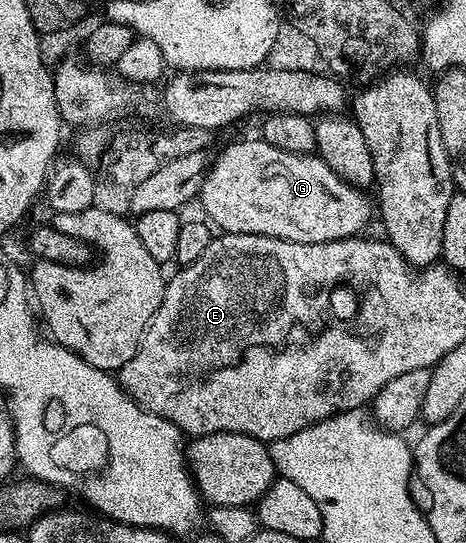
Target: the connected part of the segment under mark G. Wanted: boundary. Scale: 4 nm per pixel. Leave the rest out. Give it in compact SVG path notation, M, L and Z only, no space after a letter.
M260 137L253 139L241 139L238 143L233 143L221 156L214 158L209 164L209 171L205 174L205 180L201 186L201 194L199 196L199 204L206 211L210 224L216 225L222 232L238 235L239 233L247 233L248 235L266 235L267 237L279 237L280 239L290 239L291 241L299 241L300 243L326 243L327 241L339 241L340 239L351 239L362 234L361 231L369 223L369 218L374 218L375 207L364 190L359 187L353 187L343 177L339 177L339 173L335 173L335 169L331 169L331 165L327 165L321 160L320 155L310 153L300 155L299 153L287 153L287 149L275 149L275 145L267 145L267 141L263 141Z

